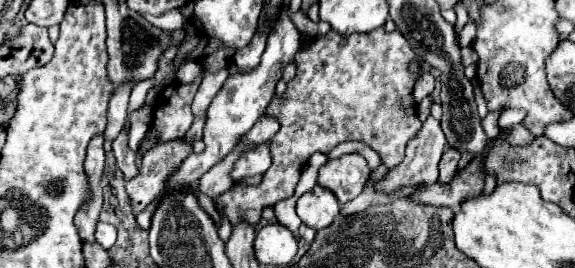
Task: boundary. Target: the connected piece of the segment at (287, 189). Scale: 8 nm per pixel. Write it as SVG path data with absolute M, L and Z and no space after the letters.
M376 28L366 34L340 36L336 30L330 30L326 36L314 38L304 50L300 50L294 58L298 72L292 82L288 82L286 94L282 98L274 96L266 114L276 116L280 120L280 130L270 142L272 166L266 170L260 186L234 186L232 190L218 196L216 206L236 224L240 218L246 218L250 224L260 222L260 212L264 206L272 206L284 198L294 194L294 188L300 180L302 168L314 152L328 154L336 144L346 140L360 140L374 148L380 154L382 162L388 168L398 166L404 160L406 142L420 130L422 122L416 116L416 104L412 98L412 86L416 76L408 74L408 62L416 60L416 54L408 46L408 40L398 32L384 32L384 28Z

